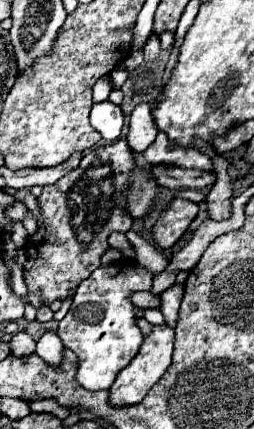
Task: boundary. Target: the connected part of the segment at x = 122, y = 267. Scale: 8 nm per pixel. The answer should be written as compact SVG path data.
M117 260L109 266L99 266L91 278L87 278L67 312L59 322L57 336L65 348L73 350L79 358L77 382L87 390L109 390L117 374L135 358L143 344L143 334L137 326L135 306L131 294L139 290L151 290L153 272L139 266L133 260Z

